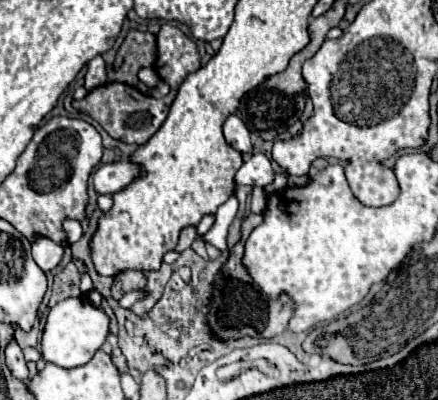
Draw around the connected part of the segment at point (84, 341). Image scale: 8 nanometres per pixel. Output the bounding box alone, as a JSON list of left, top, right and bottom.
[42,297,108,369]

